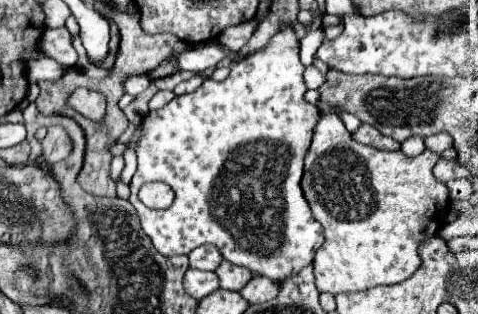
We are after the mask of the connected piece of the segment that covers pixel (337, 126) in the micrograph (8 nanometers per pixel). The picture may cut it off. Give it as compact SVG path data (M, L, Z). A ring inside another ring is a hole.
M328 112L328 114L322 114L316 128L314 128L314 140L312 140L312 146L306 154L306 162L304 162L304 176L302 176L302 190L304 190L304 196L312 208L312 214L314 218L324 226L324 244L320 246L320 250L316 252L314 256L314 276L316 276L316 286L320 292L330 292L330 294L340 294L340 292L360 292L360 290L368 290L372 286L378 286L378 284L396 284L396 282L402 282L406 278L410 278L418 268L420 268L420 254L418 254L418 248L420 248L420 242L424 242L424 238L430 238L430 236L436 236L438 230L446 224L446 214L448 214L448 188L442 186L434 174L432 174L432 166L436 166L436 158L440 158L440 154L432 152L432 150L424 150L420 156L404 156L402 150L398 152L382 152L382 150L376 150L376 148L370 148L370 146L364 146L364 144L358 144L350 132L346 130L346 126L342 124L340 116L336 112Z

